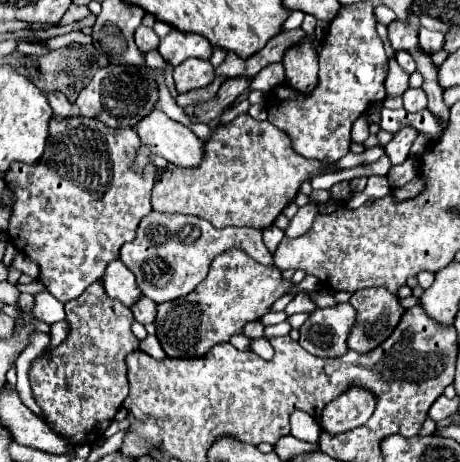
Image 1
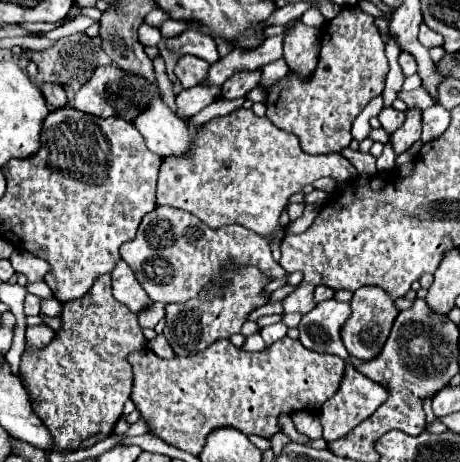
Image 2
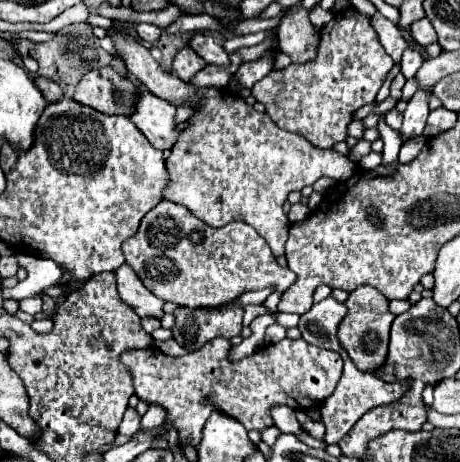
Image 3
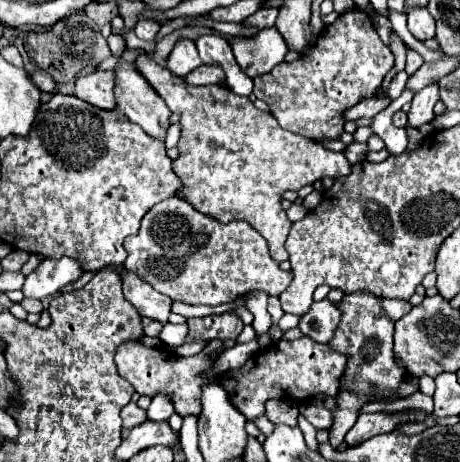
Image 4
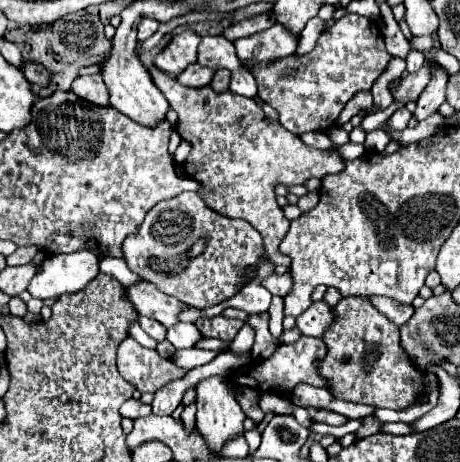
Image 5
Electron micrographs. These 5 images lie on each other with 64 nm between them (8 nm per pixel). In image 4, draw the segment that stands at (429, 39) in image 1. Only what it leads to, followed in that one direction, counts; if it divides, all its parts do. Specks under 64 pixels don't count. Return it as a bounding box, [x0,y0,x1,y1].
[408,6,436,40]

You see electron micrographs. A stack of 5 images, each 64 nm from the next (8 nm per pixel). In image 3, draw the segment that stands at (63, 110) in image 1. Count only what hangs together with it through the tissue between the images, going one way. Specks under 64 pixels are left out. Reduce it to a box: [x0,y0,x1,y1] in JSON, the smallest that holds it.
[34,76,64,102]

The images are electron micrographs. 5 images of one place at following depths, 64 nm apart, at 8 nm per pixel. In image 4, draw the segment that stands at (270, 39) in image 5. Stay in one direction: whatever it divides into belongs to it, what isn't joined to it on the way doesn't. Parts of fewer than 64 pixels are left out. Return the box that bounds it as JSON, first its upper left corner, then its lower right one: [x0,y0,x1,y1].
[226,26,290,78]

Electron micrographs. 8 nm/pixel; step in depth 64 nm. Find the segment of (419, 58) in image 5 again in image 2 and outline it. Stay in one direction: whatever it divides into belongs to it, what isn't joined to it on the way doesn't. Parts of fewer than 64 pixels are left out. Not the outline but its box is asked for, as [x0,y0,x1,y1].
[400,52,418,76]

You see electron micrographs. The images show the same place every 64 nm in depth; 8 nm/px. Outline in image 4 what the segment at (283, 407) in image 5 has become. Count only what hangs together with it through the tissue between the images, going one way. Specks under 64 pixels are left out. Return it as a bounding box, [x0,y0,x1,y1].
[266,400,298,426]

